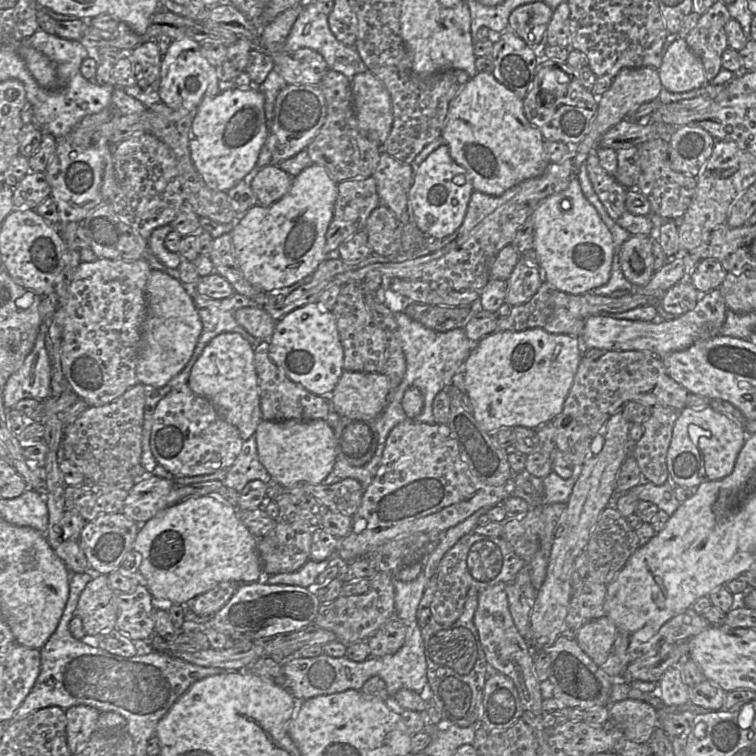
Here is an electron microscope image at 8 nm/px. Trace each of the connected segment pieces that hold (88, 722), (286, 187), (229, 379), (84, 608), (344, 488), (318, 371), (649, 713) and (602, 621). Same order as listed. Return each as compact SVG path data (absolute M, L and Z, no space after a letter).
M76 705L65 710L66 740L70 753L78 753L92 734L98 731L100 712L87 705Z
M269 165L261 168L249 179L249 184L262 206L270 206L281 199L291 188L293 177L278 167Z
M239 333L215 336L203 349L189 375L191 390L208 399L228 423L235 426L245 441L261 421L260 385L254 366L254 347Z
M98 575L85 586L74 615L82 622L84 642L115 628L115 591L109 585L108 575Z
M346 478L331 485L300 484L306 494L312 495L325 505L328 510L353 516L361 505L364 490L353 478Z
M314 302L296 308L276 321L269 339L270 359L293 382L330 401L331 392L344 371L344 351L333 312Z
M625 699L609 706L611 720L629 740L648 743L657 727L656 709L642 700Z
M604 615L585 623L575 639L592 661L600 666L611 654L616 634L616 625L607 615Z

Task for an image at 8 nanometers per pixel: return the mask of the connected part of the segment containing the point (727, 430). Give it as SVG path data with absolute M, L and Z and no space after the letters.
M685 407L674 424L667 452L667 469L673 481L683 487L697 488L702 482L730 475L747 432L744 427L711 407Z

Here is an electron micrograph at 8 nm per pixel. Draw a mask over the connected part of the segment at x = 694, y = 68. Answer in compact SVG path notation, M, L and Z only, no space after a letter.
M683 38L675 40L670 45L667 52L662 56L658 72L662 87L673 93L687 92L708 82L700 58L689 49Z

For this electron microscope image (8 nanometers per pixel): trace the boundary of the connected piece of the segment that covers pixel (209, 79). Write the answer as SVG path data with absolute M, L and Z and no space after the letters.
M191 38L173 40L162 58L160 88L161 101L173 110L196 111L205 96L215 96L219 91L217 69L201 52L201 45Z

